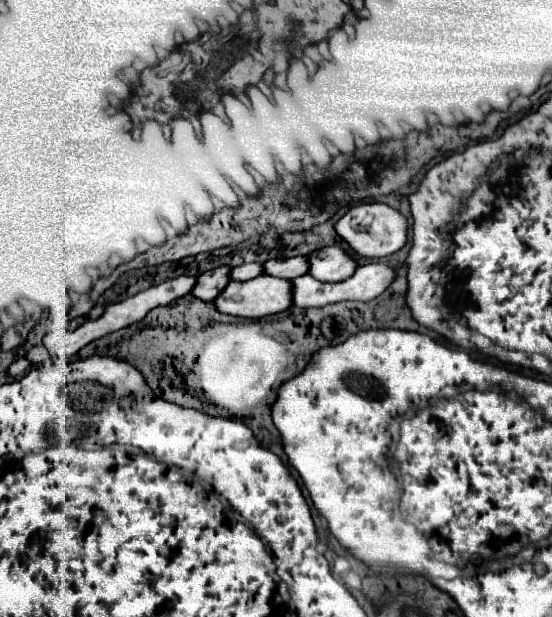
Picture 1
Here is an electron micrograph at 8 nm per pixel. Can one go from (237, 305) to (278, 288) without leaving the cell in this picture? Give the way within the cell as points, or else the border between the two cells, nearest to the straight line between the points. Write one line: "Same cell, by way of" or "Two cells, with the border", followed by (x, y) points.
Same cell, by way of (257, 298)

